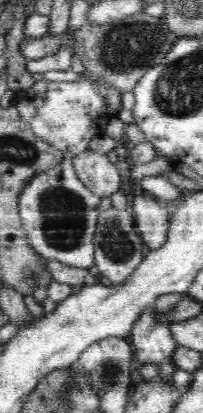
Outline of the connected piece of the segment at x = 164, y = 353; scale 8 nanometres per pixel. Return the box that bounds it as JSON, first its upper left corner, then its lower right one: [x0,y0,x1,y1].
[131,308,182,390]

